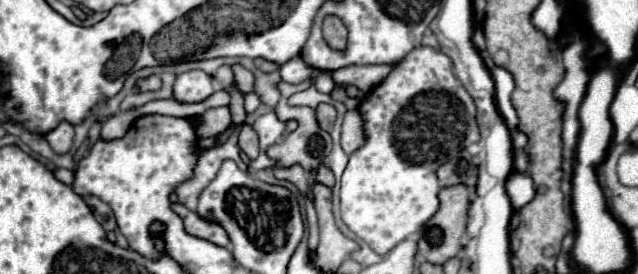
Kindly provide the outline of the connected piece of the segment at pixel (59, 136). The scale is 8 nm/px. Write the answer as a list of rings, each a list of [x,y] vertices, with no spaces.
[[[60,122],[54,130],[44,134],[44,140],[52,146],[54,152],[64,154],[70,150],[72,146],[72,138],[74,138],[74,126],[70,122]]]

